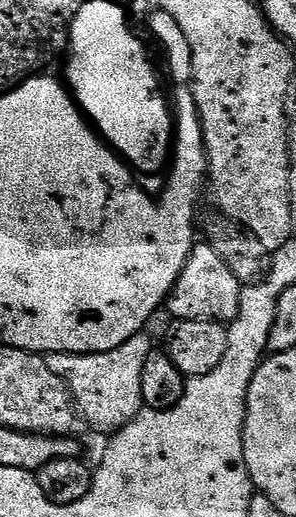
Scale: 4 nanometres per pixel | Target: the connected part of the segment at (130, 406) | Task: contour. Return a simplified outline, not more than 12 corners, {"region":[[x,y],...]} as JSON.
{"region":[[149,333],[112,352],[48,354],[85,425],[117,432],[144,403]]}

